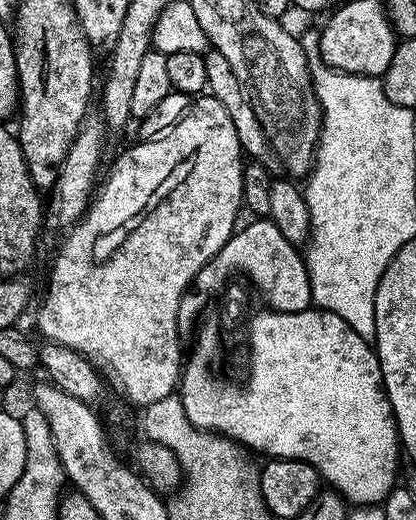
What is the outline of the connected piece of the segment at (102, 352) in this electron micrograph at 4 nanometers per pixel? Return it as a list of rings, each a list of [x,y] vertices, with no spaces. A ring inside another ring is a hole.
[[[210,96],[196,97],[194,101],[192,101],[191,107],[189,107],[189,109],[185,112],[183,119],[181,119],[181,121],[178,122],[174,128],[167,131],[166,134],[160,134],[159,137],[149,140],[148,142],[136,141],[134,145],[135,146],[129,147],[128,150],[125,151],[124,154],[112,164],[111,171],[109,171],[107,174],[107,179],[105,179],[106,174],[102,179],[101,189],[94,195],[94,197],[91,198],[86,214],[84,214],[83,218],[75,225],[74,228],[69,231],[66,237],[62,239],[62,241],[64,240],[63,247],[60,248],[59,255],[56,256],[55,263],[53,263],[51,266],[51,279],[49,279],[47,282],[47,295],[44,296],[43,303],[41,303],[39,306],[39,330],[44,334],[44,339],[46,339],[47,342],[56,342],[65,348],[73,348],[78,354],[85,355],[86,358],[95,363],[96,367],[98,367],[98,369],[105,375],[106,381],[108,383],[111,381],[112,384],[115,385],[116,388],[128,398],[126,401],[130,403],[132,407],[135,405],[139,406],[138,408],[146,408],[146,406],[149,404],[157,404],[157,400],[165,400],[166,398],[172,397],[172,395],[176,393],[185,363],[185,348],[183,350],[182,344],[179,343],[179,341],[181,341],[181,335],[179,333],[179,329],[177,328],[177,308],[181,304],[181,296],[183,293],[185,293],[185,291],[187,291],[187,287],[190,286],[193,279],[197,276],[197,272],[201,272],[201,268],[205,268],[205,264],[209,260],[213,260],[213,256],[217,256],[217,252],[221,252],[223,245],[231,239],[232,234],[234,234],[237,229],[237,223],[240,221],[240,219],[238,220],[239,210],[241,211],[241,207],[244,205],[243,169],[245,167],[245,155],[243,153],[243,149],[241,148],[241,144],[237,140],[237,132],[233,128],[233,120],[229,116],[229,112],[225,112],[225,107],[221,104],[221,100],[217,100],[216,98]]]

